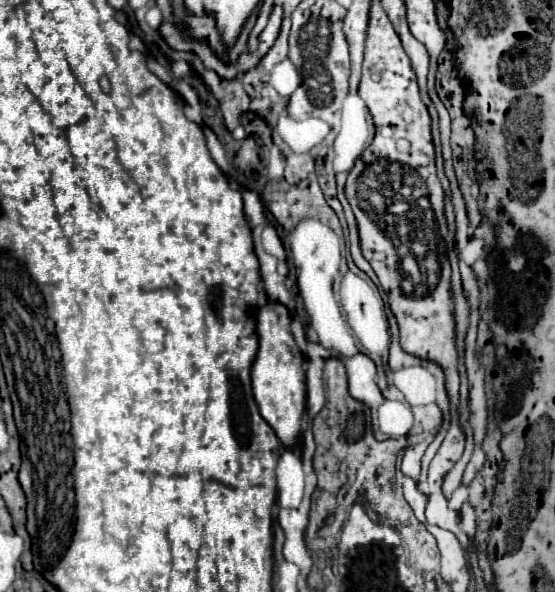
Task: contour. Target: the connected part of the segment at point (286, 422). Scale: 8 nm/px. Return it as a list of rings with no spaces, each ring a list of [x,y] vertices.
[[[267,303],[257,309],[257,335],[259,335],[259,353],[251,369],[253,395],[259,405],[261,417],[271,425],[277,439],[283,447],[295,449],[301,439],[301,419],[305,411],[305,369],[303,353],[299,351],[293,333],[291,317],[285,307],[279,303]]]

